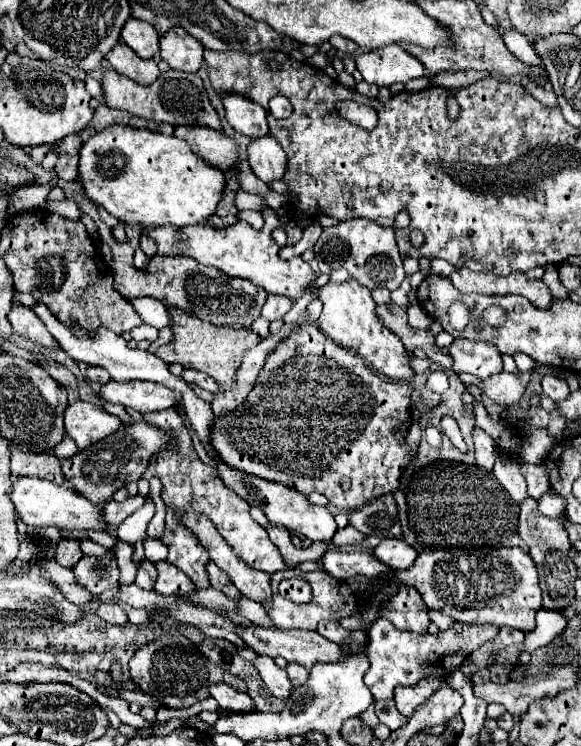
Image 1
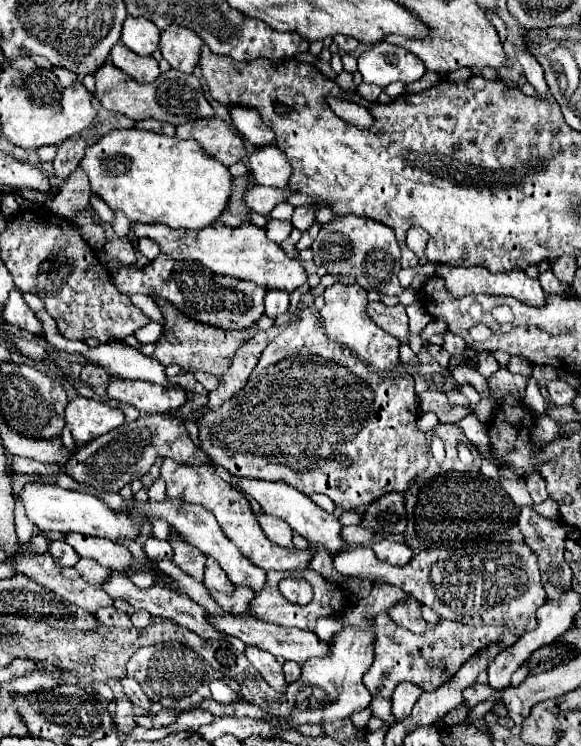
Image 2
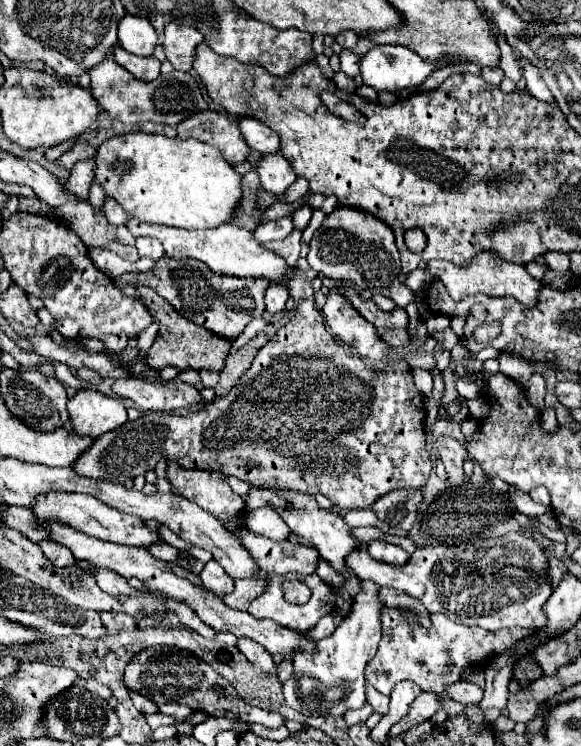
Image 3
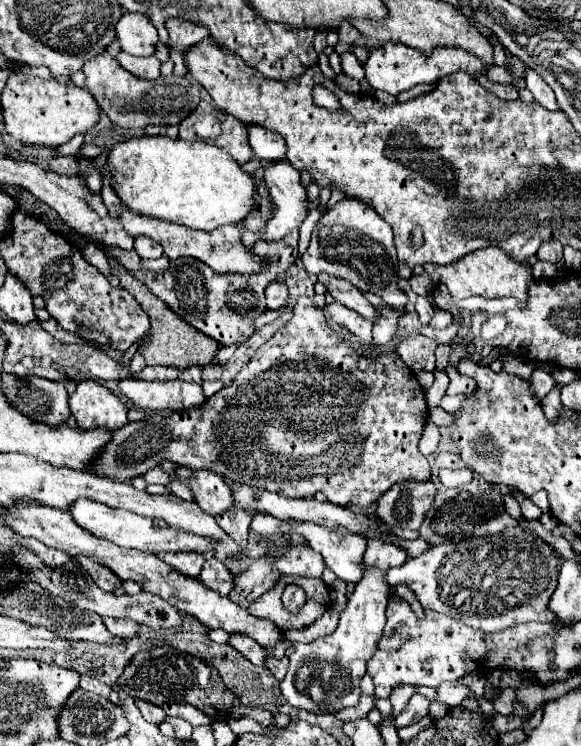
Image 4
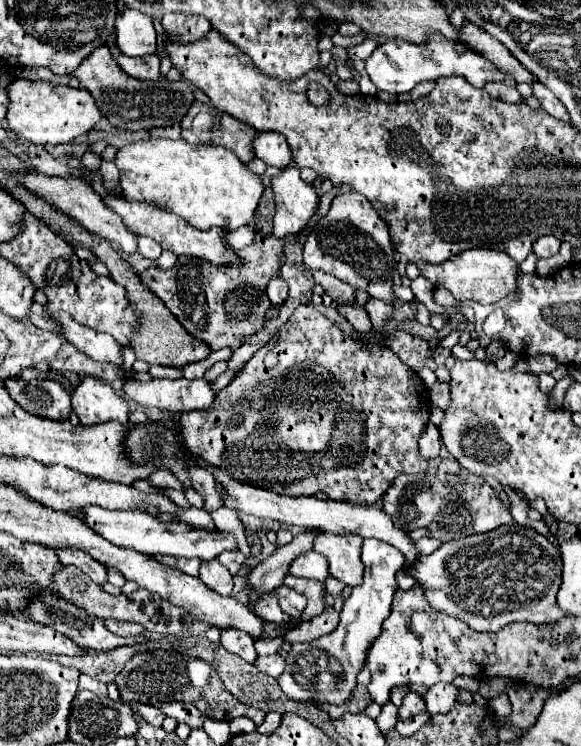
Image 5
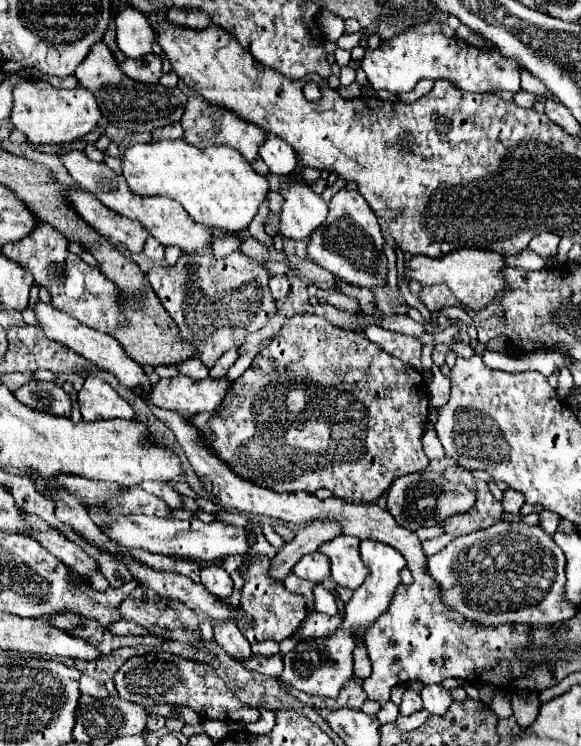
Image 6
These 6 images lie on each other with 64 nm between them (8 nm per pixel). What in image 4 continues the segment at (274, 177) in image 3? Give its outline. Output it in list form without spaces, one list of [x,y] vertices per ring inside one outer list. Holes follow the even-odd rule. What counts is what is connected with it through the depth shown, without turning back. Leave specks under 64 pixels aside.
[[[288,160],[270,162],[264,170],[264,184],[278,210],[268,220],[266,228],[254,234],[254,242],[280,240],[306,218],[306,188],[300,184],[300,172],[296,172]]]

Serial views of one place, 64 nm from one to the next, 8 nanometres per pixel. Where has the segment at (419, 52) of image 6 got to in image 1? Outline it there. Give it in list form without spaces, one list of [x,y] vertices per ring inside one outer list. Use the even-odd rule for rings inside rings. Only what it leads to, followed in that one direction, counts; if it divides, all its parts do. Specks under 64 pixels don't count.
[[[398,44],[356,56],[356,68],[368,84],[376,86],[408,84],[410,80],[422,78],[424,74],[420,60],[410,56]]]

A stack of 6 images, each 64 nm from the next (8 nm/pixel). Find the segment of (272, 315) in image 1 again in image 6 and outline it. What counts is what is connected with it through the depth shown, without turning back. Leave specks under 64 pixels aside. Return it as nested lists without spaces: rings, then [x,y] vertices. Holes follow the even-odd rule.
[[[282,274],[282,276],[272,276],[270,278],[270,292],[274,296],[276,302],[282,302],[286,300],[288,292],[290,292],[290,284],[288,284],[288,278]]]

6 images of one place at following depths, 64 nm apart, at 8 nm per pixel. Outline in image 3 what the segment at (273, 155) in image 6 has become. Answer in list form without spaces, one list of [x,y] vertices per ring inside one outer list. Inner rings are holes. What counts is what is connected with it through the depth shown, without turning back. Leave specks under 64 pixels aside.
[[[238,116],[236,120],[240,126],[240,132],[244,134],[244,138],[252,150],[256,150],[260,154],[280,150],[280,138],[264,122],[260,122],[254,116]]]

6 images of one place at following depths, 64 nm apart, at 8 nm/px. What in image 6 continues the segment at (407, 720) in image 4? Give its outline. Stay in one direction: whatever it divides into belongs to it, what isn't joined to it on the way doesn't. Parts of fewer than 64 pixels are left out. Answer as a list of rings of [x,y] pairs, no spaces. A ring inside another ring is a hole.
[[[406,690],[404,698],[402,698],[402,704],[400,704],[400,714],[402,716],[410,716],[414,712],[422,710],[422,700],[420,700],[420,694],[412,692],[412,690]]]

